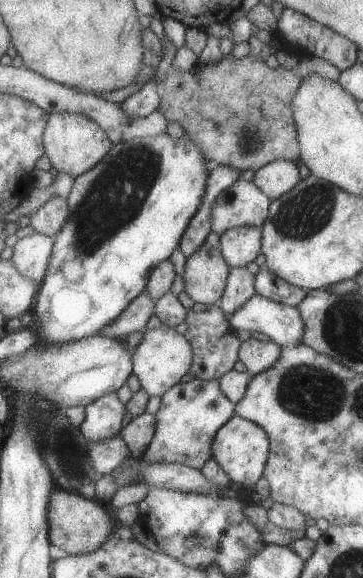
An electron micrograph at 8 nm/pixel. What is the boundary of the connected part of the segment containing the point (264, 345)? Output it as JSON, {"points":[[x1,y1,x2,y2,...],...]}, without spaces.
{"points":[[249,339,241,350,240,360,254,376,268,372,283,355,284,350,275,342]]}

